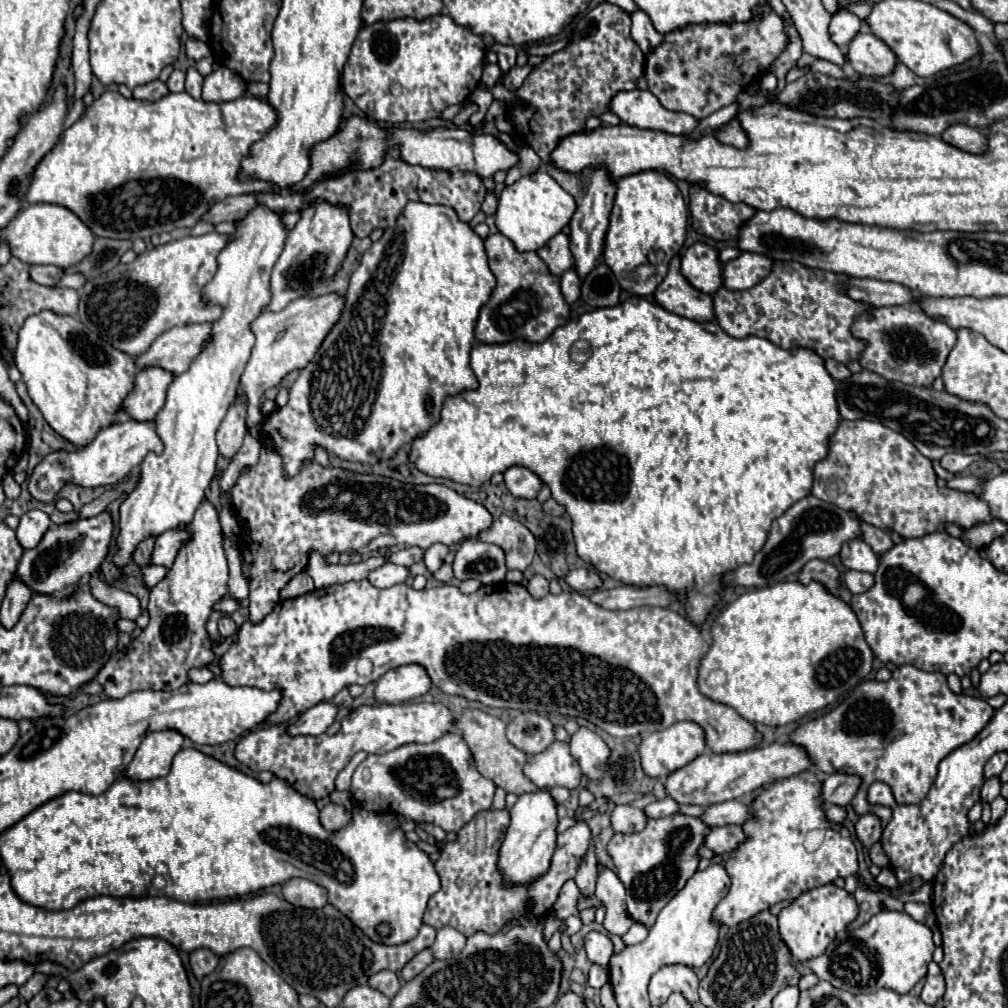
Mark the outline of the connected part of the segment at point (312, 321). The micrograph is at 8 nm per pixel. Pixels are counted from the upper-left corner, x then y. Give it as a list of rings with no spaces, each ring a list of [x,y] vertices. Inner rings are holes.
[[[328,293],[328,295],[320,295],[320,297],[298,297],[294,301],[290,301],[290,305],[278,313],[272,311],[264,311],[254,323],[254,335],[256,335],[256,345],[252,349],[252,357],[242,373],[236,397],[246,397],[248,401],[248,427],[258,425],[262,421],[260,409],[258,409],[258,399],[262,397],[262,393],[270,387],[278,387],[280,381],[296,369],[304,369],[312,357],[316,355],[316,351],[320,349],[322,341],[326,339],[326,335],[332,331],[332,327],[340,321],[342,311],[344,311],[344,297],[338,293]],[[278,331],[286,331],[284,337],[276,339]]]

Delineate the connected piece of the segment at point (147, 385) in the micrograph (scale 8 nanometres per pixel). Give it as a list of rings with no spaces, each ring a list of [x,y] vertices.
[[[160,367],[142,369],[134,379],[134,389],[122,401],[122,409],[134,421],[152,421],[166,401],[172,373],[164,373]]]

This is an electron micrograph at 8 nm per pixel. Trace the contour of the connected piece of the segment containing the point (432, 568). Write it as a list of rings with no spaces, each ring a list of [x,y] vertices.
[[[436,543],[436,545],[428,547],[426,555],[424,555],[424,563],[426,563],[428,571],[436,573],[440,569],[440,565],[444,563],[444,559],[448,557],[448,553],[450,553],[450,549],[446,545],[442,545],[442,543]]]

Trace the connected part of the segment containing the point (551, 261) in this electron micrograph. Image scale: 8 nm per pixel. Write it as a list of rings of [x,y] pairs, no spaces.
[[[566,233],[554,235],[542,249],[538,249],[538,255],[544,259],[544,263],[554,275],[562,275],[566,269],[574,267],[574,255],[570,251],[570,237]]]

